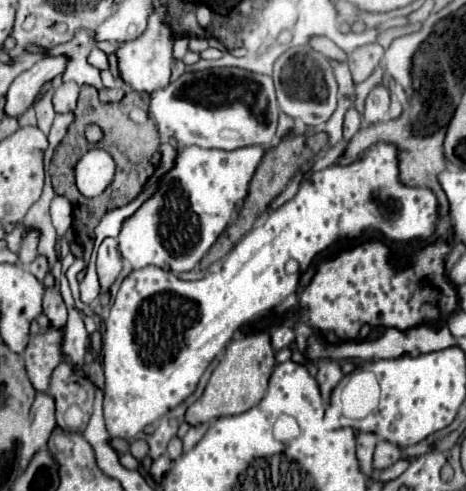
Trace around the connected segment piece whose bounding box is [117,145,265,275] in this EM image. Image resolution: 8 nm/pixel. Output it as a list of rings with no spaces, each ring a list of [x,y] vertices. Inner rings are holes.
[[[187,147],[179,153],[177,165],[169,171],[159,191],[123,223],[119,253],[135,269],[157,265],[171,273],[191,271],[227,227],[233,209],[245,199],[249,181],[263,159],[263,147],[243,147],[231,153],[221,149]]]

